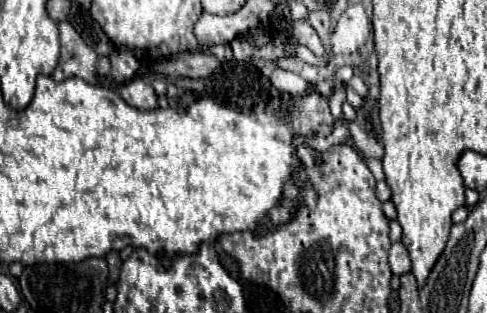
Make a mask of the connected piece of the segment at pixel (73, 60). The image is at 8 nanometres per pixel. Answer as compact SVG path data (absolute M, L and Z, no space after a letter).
M65 21L59 23L59 35L61 35L61 57L51 79L65 81L69 77L79 77L87 83L97 83L97 73L95 73L97 53Z

